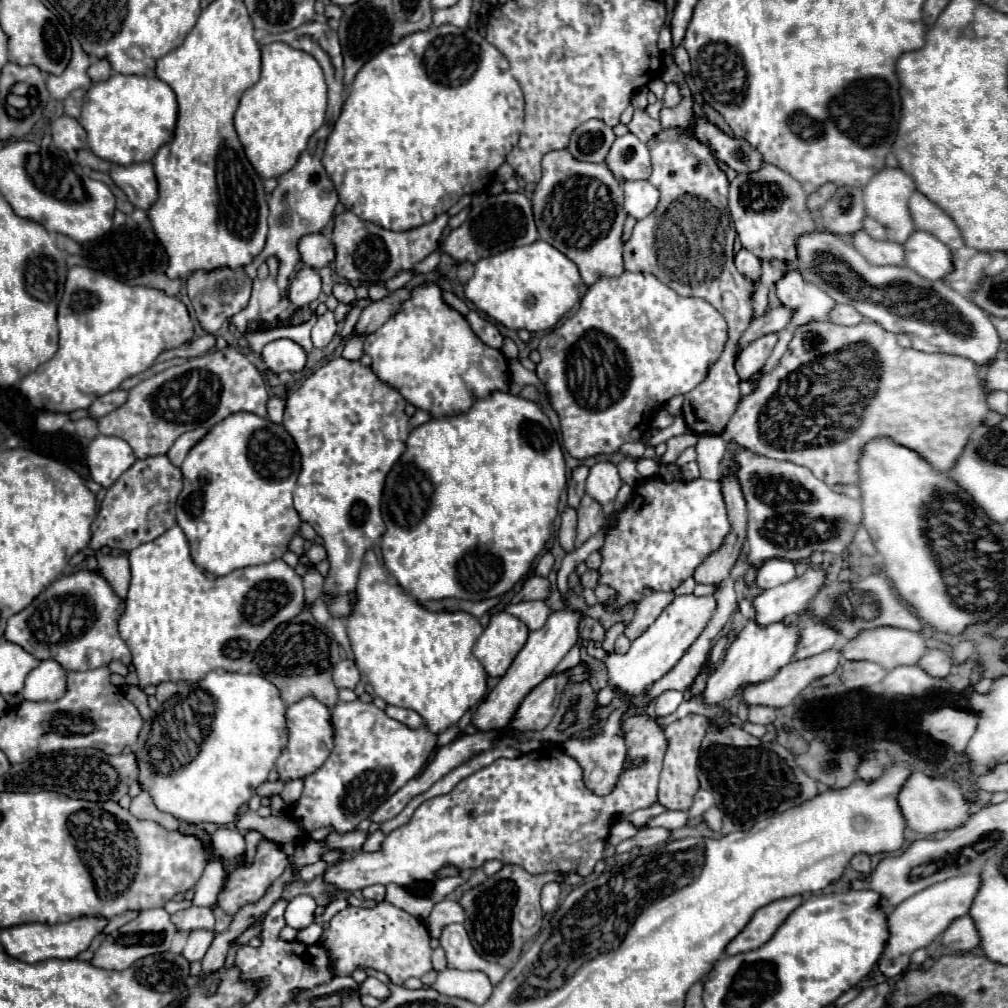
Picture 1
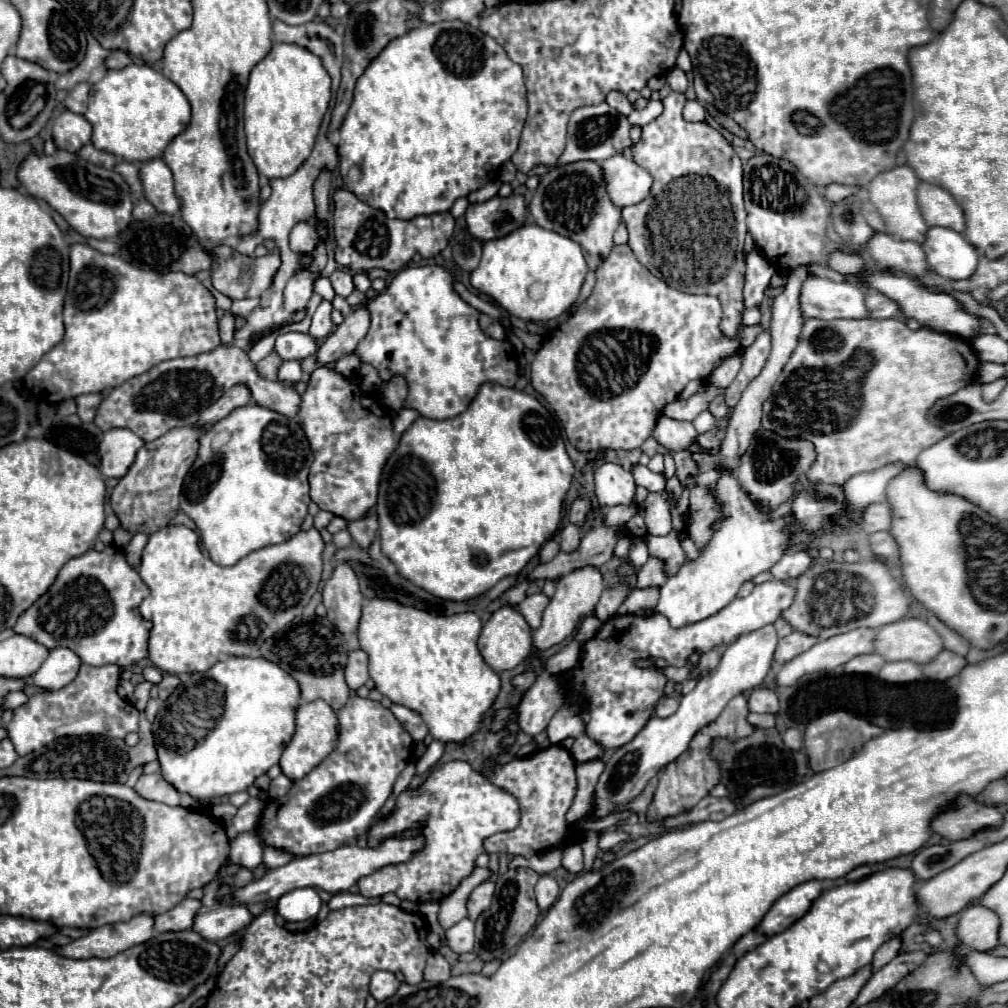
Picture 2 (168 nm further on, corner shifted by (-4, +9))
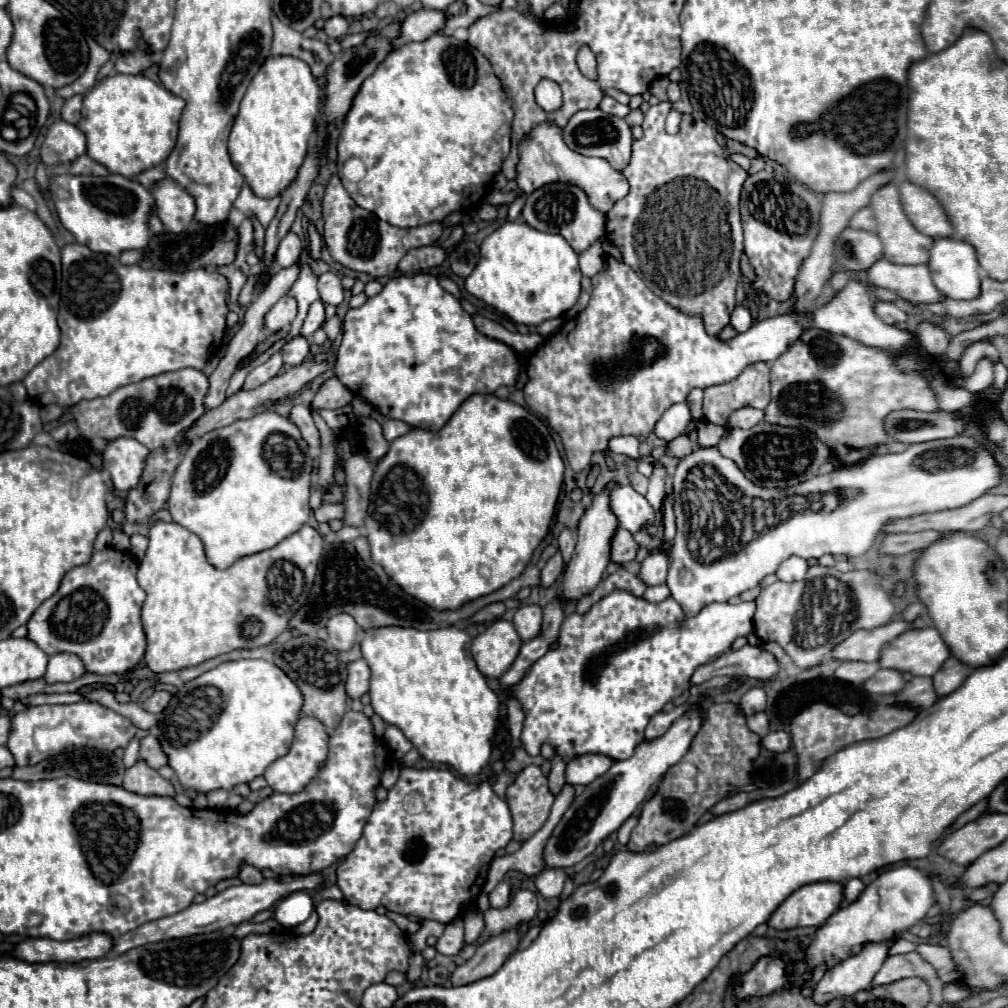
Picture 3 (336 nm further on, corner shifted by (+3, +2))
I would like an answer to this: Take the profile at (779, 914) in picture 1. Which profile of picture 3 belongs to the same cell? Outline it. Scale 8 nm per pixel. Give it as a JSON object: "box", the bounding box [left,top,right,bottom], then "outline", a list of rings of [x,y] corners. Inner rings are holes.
{"box":[768,882,842,930],"outline":[[[836,882],[806,884],[792,892],[770,916],[768,926],[776,930],[792,930],[820,926],[842,900],[842,886]]]}

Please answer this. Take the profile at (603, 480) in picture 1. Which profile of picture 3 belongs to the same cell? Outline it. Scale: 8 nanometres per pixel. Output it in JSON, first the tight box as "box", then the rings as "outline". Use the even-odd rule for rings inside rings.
{"box":[610,486,654,532],"outline":[[[616,486],[610,492],[610,510],[616,514],[618,526],[630,532],[640,530],[654,520],[654,510],[648,500],[640,496],[632,486]]]}

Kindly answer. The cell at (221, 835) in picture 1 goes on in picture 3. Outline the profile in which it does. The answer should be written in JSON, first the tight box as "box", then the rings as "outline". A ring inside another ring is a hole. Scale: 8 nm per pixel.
{"box":[238,864,262,884],"outline":[[[242,864],[240,872],[238,872],[238,878],[240,878],[242,882],[246,882],[246,884],[258,884],[258,882],[262,880],[262,874],[260,874],[258,868],[254,868],[254,866],[250,866],[250,864]]]}

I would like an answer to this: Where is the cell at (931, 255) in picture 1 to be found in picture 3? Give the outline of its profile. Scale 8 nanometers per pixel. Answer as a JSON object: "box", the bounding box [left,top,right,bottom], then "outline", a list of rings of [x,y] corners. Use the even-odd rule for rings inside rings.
{"box":[928,238,982,300],"outline":[[[954,238],[934,240],[928,268],[932,272],[934,286],[944,296],[954,300],[970,300],[980,294],[982,274],[976,252],[970,244]]]}

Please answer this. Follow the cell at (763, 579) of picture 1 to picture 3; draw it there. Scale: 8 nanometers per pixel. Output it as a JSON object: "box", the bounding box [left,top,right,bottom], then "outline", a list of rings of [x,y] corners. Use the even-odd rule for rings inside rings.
{"box":[776,556,808,582],"outline":[[[792,556],[792,558],[788,558],[788,560],[784,560],[784,562],[780,564],[780,568],[776,570],[776,576],[778,576],[778,580],[782,580],[782,582],[794,582],[794,580],[804,578],[806,570],[808,570],[808,562],[806,562],[804,558]]]}

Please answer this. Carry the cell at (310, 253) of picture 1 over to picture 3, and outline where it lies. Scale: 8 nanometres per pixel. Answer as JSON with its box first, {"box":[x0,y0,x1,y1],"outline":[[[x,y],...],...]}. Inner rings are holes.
{"box":[276,232,302,268],"outline":[[[288,232],[280,246],[278,246],[278,252],[276,252],[276,266],[278,268],[286,268],[286,266],[292,266],[298,256],[300,256],[300,250],[302,250],[302,240],[294,234],[294,232]]]}

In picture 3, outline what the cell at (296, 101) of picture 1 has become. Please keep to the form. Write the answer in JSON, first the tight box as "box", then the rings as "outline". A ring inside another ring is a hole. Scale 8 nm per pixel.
{"box":[228,56,320,196],"outline":[[[268,56],[242,98],[228,140],[232,164],[246,178],[256,196],[278,196],[296,178],[298,168],[306,158],[308,138],[314,132],[318,112],[320,86],[308,70],[308,64],[300,62],[300,58]]]}

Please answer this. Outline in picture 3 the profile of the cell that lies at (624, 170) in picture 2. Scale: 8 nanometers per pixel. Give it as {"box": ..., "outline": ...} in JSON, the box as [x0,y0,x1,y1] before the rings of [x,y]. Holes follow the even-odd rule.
{"box":[518,124,630,212],"outline":[[[540,124],[536,126],[522,142],[520,142],[520,162],[518,162],[518,188],[524,194],[532,194],[536,188],[550,184],[550,182],[568,182],[574,184],[578,188],[582,188],[588,198],[590,204],[600,210],[600,212],[608,212],[620,198],[624,198],[630,190],[628,180],[624,178],[622,172],[612,170],[612,166],[608,162],[604,162],[604,158],[588,158],[582,154],[572,152],[560,134],[560,128],[554,124]]]}

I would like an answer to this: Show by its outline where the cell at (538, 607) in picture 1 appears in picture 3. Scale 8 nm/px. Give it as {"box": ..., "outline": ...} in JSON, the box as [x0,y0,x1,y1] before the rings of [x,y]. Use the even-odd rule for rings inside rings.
{"box":[514,604,542,642],"outline":[[[526,604],[520,606],[514,614],[514,626],[518,636],[528,642],[534,636],[538,636],[540,632],[540,624],[542,624],[542,608],[538,604]]]}

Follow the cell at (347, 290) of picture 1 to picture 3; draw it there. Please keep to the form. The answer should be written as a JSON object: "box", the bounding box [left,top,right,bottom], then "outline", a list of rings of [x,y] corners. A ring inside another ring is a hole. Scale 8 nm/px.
{"box":[318,272,344,306],"outline":[[[326,272],[318,278],[318,292],[320,292],[320,300],[332,306],[338,306],[344,300],[344,288],[334,272]]]}

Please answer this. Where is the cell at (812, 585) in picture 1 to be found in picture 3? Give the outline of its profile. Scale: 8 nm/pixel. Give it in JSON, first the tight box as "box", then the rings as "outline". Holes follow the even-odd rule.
{"box":[514,590,756,760],"outline":[[[614,590],[596,602],[586,614],[566,616],[558,648],[548,650],[530,670],[530,674],[516,686],[514,696],[522,704],[526,714],[522,728],[522,746],[528,754],[536,756],[542,744],[550,744],[566,760],[582,754],[604,754],[614,760],[626,760],[634,748],[644,740],[648,720],[664,708],[666,702],[688,690],[688,678],[692,672],[728,652],[738,636],[754,632],[752,618],[756,602],[740,604],[710,604],[700,614],[686,618],[680,604],[674,598],[666,598],[660,604],[650,604],[644,598],[636,598],[630,592]]]}

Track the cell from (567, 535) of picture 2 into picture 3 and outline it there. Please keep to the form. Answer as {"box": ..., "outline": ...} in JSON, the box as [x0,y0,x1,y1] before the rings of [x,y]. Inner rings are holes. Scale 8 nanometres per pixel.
{"box":[542,550,564,586],"outline":[[[560,550],[546,562],[546,566],[542,568],[542,586],[552,586],[558,582],[558,578],[564,572],[564,560]]]}

